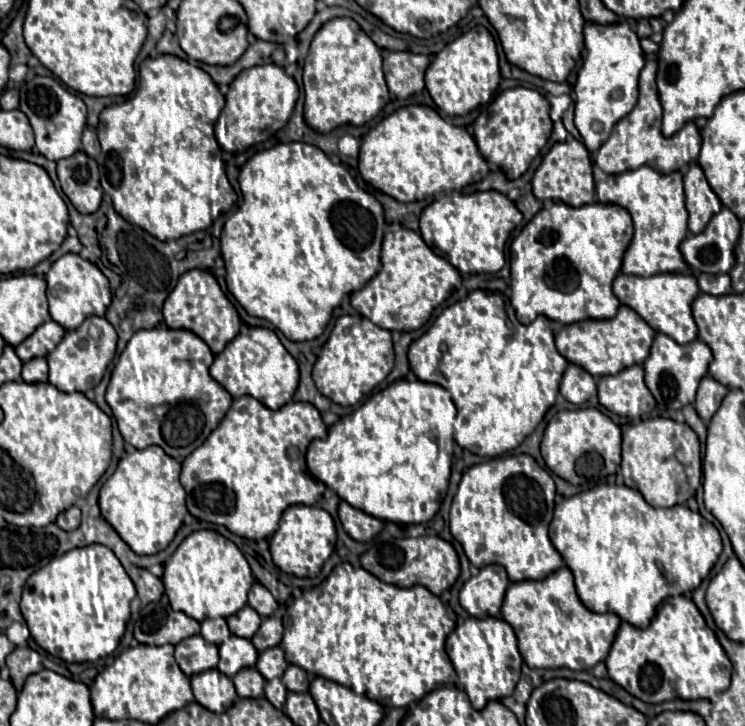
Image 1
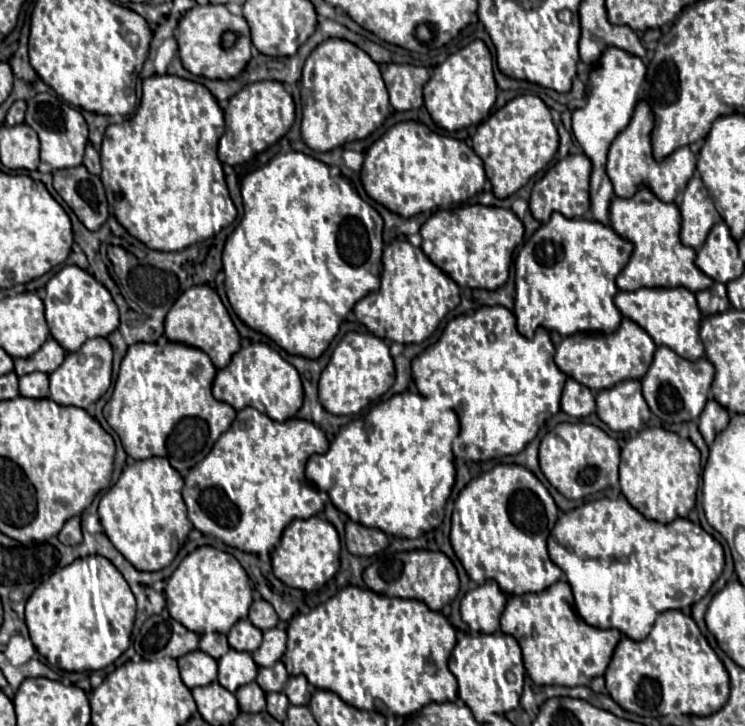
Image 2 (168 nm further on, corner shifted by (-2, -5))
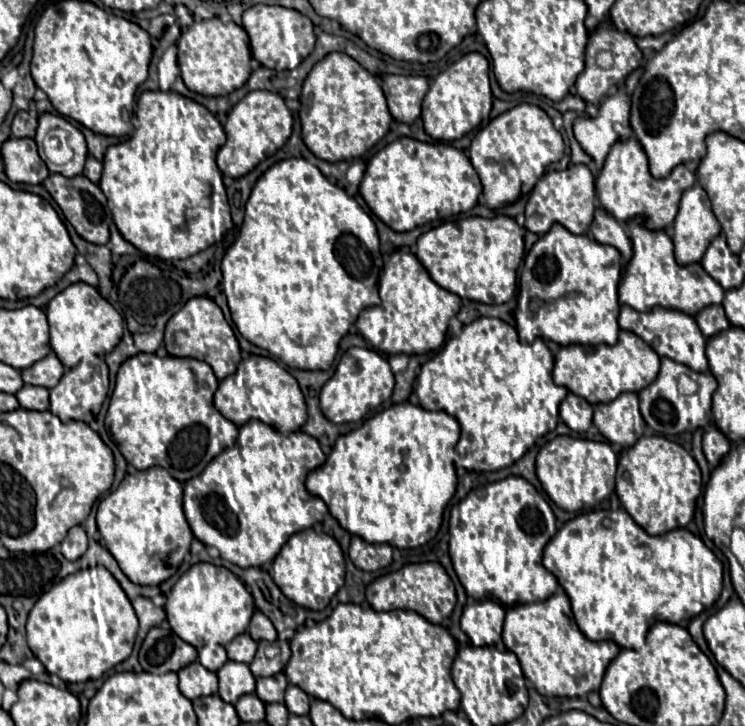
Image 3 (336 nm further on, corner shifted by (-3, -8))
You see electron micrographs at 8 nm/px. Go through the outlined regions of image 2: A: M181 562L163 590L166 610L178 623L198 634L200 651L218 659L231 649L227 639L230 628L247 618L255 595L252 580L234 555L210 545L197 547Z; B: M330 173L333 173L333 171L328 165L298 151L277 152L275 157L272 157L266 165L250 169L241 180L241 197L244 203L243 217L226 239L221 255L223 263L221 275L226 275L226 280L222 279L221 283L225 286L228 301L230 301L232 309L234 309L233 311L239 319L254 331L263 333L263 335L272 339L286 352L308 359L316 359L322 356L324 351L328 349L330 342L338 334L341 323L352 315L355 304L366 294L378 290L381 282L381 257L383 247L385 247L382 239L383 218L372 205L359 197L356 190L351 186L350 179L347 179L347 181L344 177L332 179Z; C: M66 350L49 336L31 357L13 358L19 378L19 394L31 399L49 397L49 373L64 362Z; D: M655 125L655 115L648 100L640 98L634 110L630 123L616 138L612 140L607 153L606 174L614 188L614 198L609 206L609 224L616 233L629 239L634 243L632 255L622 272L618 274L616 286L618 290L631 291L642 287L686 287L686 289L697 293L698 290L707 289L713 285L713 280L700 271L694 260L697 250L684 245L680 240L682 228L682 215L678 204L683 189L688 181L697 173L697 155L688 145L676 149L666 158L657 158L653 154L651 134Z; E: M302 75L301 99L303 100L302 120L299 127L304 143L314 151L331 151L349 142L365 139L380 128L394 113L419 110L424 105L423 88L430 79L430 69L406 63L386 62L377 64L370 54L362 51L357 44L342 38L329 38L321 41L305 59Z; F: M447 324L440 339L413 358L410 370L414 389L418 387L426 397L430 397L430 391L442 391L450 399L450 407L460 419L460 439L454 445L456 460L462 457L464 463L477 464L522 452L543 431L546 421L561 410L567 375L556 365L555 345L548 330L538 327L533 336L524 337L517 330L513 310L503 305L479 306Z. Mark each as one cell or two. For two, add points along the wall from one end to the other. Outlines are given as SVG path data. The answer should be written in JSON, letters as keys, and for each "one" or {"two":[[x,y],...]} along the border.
{"A":{"two":[[226,634],[224,632],[211,631],[202,633],[199,636]]},"B":"one","C":{"two":[[48,374],[34,370],[23,374],[19,378]]},"D":{"two":[[615,196],[630,196],[641,183],[646,183],[662,200],[666,202],[677,201]]},"E":{"two":[[379,64],[378,67],[388,93],[388,101],[392,111]]},"F":"one"}

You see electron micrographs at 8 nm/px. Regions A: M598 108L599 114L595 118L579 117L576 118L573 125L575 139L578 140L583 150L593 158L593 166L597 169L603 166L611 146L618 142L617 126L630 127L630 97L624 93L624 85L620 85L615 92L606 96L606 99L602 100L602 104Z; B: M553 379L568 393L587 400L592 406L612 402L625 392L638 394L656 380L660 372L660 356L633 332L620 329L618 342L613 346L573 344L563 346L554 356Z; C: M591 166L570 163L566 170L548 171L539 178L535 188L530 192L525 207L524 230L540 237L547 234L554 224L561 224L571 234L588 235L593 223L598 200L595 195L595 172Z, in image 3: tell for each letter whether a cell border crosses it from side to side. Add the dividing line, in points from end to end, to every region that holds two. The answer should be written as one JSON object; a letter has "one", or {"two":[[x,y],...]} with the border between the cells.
{"A":"one","B":"one","C":"one"}

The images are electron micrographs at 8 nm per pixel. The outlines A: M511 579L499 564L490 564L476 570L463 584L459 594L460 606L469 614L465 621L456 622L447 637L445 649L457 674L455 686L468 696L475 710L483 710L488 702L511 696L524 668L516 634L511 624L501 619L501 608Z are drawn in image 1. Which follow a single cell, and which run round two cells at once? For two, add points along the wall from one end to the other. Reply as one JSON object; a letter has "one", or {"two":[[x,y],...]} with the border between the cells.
{"A":{"two":[[470,617],[495,616],[500,619]]}}

